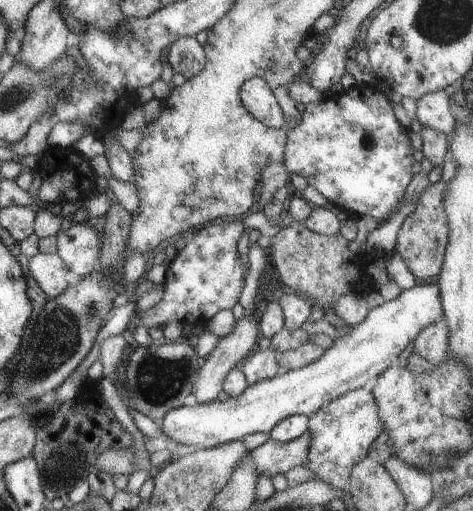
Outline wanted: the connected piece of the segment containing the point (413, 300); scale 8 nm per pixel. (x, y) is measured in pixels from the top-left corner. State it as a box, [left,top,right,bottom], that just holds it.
[162,284,443,449]

